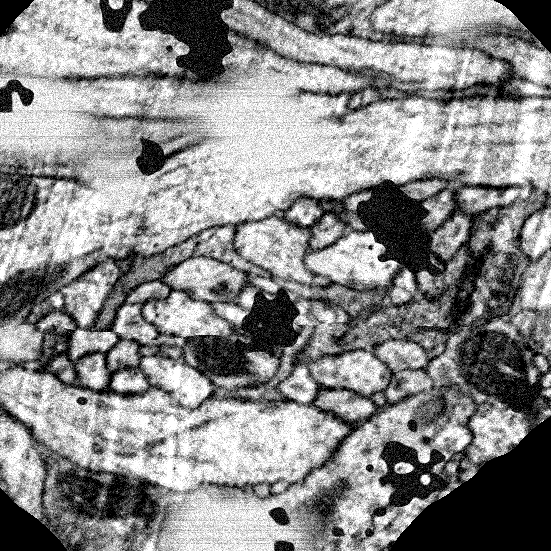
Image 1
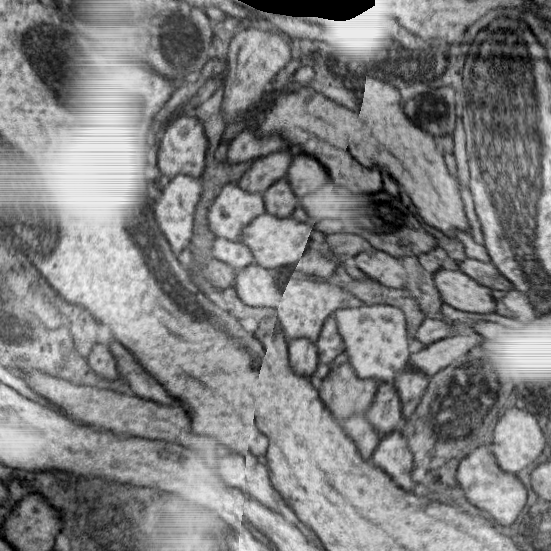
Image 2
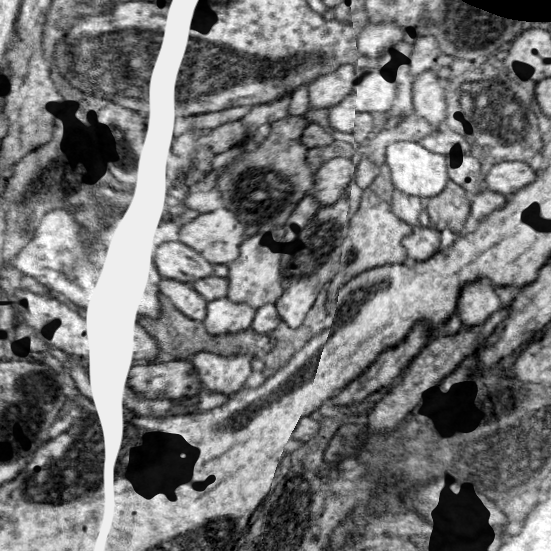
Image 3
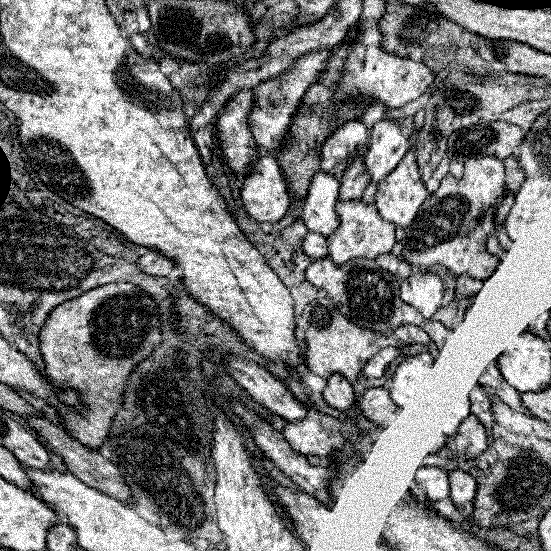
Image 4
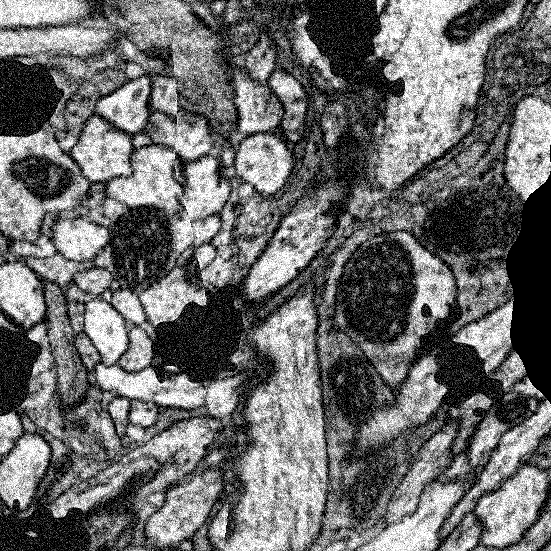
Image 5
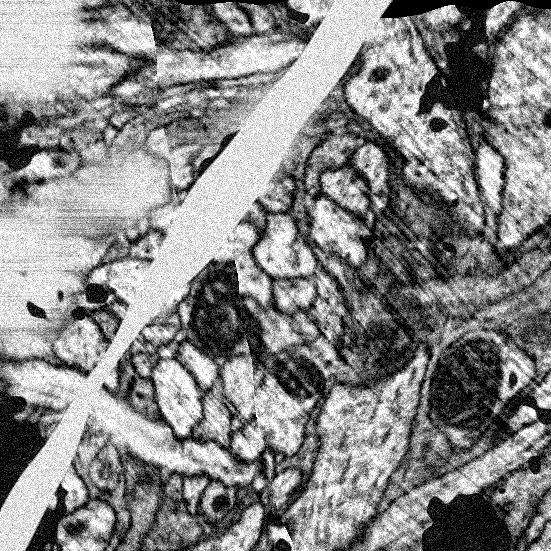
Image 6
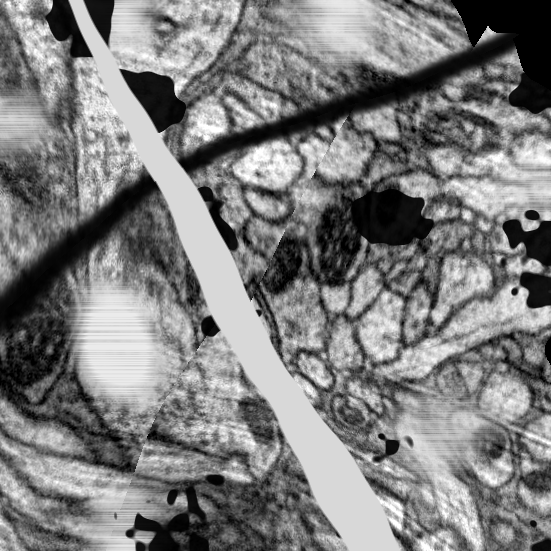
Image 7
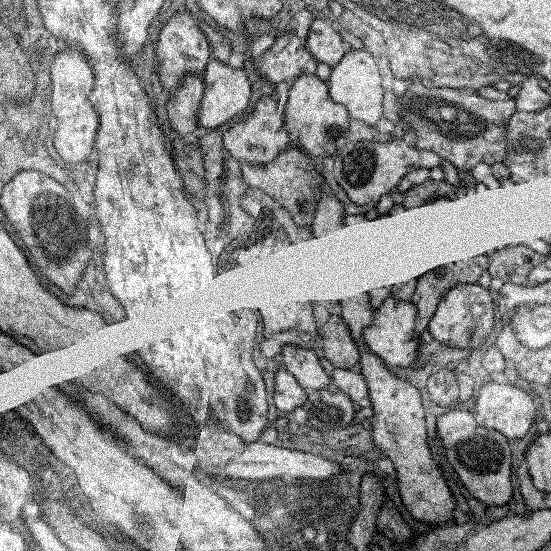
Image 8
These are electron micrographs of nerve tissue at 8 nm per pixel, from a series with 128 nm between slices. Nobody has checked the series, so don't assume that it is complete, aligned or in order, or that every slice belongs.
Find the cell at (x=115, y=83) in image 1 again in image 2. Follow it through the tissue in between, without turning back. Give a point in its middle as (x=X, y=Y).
(x=132, y=417)

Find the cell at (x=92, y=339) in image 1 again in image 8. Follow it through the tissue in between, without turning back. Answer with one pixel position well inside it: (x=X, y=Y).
(x=258, y=138)

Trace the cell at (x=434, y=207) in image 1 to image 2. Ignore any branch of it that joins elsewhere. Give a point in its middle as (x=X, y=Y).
(x=386, y=414)

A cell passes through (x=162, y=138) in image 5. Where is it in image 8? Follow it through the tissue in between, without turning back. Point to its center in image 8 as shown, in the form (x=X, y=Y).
(x=303, y=61)

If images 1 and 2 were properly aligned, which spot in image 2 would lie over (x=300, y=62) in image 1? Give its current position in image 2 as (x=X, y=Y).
(x=176, y=497)

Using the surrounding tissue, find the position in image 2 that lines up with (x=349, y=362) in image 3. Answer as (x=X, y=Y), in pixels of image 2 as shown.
(x=187, y=361)

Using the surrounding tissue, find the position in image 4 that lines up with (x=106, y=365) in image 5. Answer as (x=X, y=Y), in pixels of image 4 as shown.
(x=462, y=437)

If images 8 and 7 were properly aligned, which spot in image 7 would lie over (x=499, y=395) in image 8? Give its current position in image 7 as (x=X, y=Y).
(x=505, y=381)

